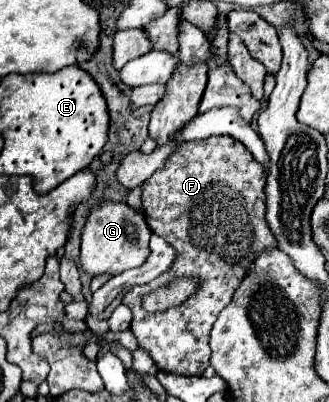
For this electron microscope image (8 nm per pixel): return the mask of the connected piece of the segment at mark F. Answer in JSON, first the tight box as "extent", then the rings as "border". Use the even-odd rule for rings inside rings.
{"extent":[123,135,277,375],"border":[[[227,135],[209,137],[205,141],[189,141],[181,143],[175,153],[171,153],[161,169],[157,169],[145,183],[143,183],[143,205],[145,205],[145,219],[153,233],[161,235],[171,247],[177,251],[177,259],[173,267],[151,283],[131,287],[123,295],[123,303],[133,311],[131,331],[135,333],[139,347],[151,353],[153,361],[161,371],[177,373],[177,375],[203,375],[209,367],[209,331],[217,319],[217,315],[227,307],[235,289],[249,273],[249,265],[253,259],[269,247],[277,247],[273,233],[265,221],[265,169],[253,161],[249,149]],[[195,275],[201,279],[201,291],[187,299],[181,307],[167,309],[163,313],[147,313],[141,307],[141,295],[157,289],[165,281],[173,281],[175,277]]]}

